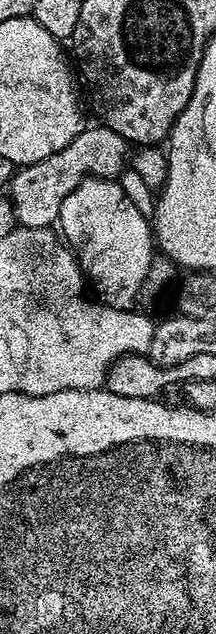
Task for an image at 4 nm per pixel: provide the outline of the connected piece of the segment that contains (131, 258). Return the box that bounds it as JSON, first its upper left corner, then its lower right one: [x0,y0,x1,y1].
[58,177,154,310]

